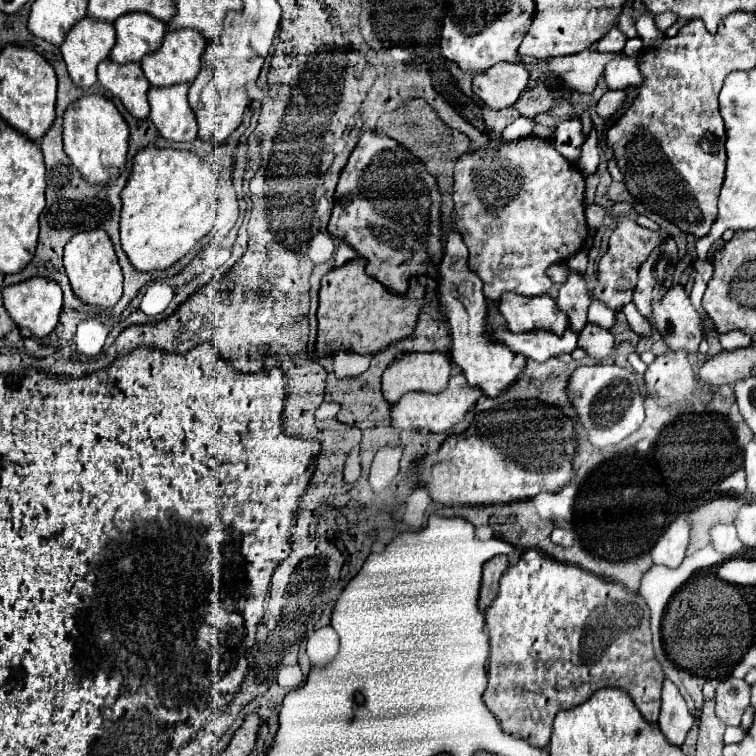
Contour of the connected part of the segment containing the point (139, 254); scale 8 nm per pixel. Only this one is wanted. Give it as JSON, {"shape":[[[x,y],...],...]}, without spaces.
{"shape":[[[148,147],[136,153],[130,183],[122,193],[120,243],[136,271],[164,271],[214,231],[218,185],[212,169],[194,153]]]}

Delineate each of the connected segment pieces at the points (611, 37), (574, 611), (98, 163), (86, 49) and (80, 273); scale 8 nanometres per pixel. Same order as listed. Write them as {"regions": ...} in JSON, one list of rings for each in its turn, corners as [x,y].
{"regions":[[[[612,27],[600,41],[592,45],[592,49],[600,53],[620,53],[624,49],[624,43],[626,43],[626,35],[618,27]]],[[[528,549],[526,553],[522,553],[520,561],[516,565],[510,565],[506,569],[506,573],[502,575],[498,595],[492,601],[492,605],[486,609],[484,617],[486,617],[488,635],[490,635],[490,675],[488,675],[488,689],[484,693],[484,703],[500,719],[504,731],[508,731],[512,735],[520,735],[522,739],[526,739],[534,747],[548,747],[550,735],[552,735],[552,721],[554,721],[556,713],[560,709],[570,709],[574,705],[584,703],[594,691],[598,691],[602,687],[620,687],[620,689],[632,689],[634,687],[634,691],[628,691],[628,693],[634,699],[638,711],[644,715],[644,719],[658,721],[664,671],[662,671],[660,663],[656,663],[656,659],[654,659],[652,635],[650,635],[650,623],[648,623],[648,607],[646,607],[644,599],[640,599],[638,593],[632,593],[626,587],[622,587],[618,583],[612,583],[604,577],[598,577],[594,573],[588,573],[588,571],[576,567],[576,565],[560,563],[560,561],[548,557],[546,553],[538,551],[538,549]]],[[[102,95],[82,97],[74,101],[64,113],[64,151],[70,163],[80,171],[82,179],[92,185],[108,183],[110,167],[124,171],[128,157],[128,141],[128,123],[118,113],[116,105]]],[[[88,17],[76,23],[64,41],[64,47],[60,47],[76,87],[88,89],[96,83],[96,67],[100,61],[110,57],[114,41],[116,31],[112,23],[92,23]]],[[[84,231],[74,235],[64,247],[64,269],[68,281],[72,285],[74,295],[94,307],[112,309],[122,297],[122,271],[118,265],[118,257],[114,253],[112,241],[104,231]]]]}

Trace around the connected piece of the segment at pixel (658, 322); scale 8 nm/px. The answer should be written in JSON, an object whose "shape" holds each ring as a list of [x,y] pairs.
{"shape":[[[672,285],[662,299],[652,303],[652,329],[660,333],[668,349],[698,353],[704,333],[684,285]]]}

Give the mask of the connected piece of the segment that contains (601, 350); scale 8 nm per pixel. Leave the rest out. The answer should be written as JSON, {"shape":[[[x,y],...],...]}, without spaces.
{"shape":[[[586,323],[586,327],[578,335],[578,345],[582,349],[586,349],[588,355],[596,359],[596,363],[600,363],[600,361],[604,361],[612,353],[614,337],[610,335],[610,331],[602,329],[600,325]]]}

